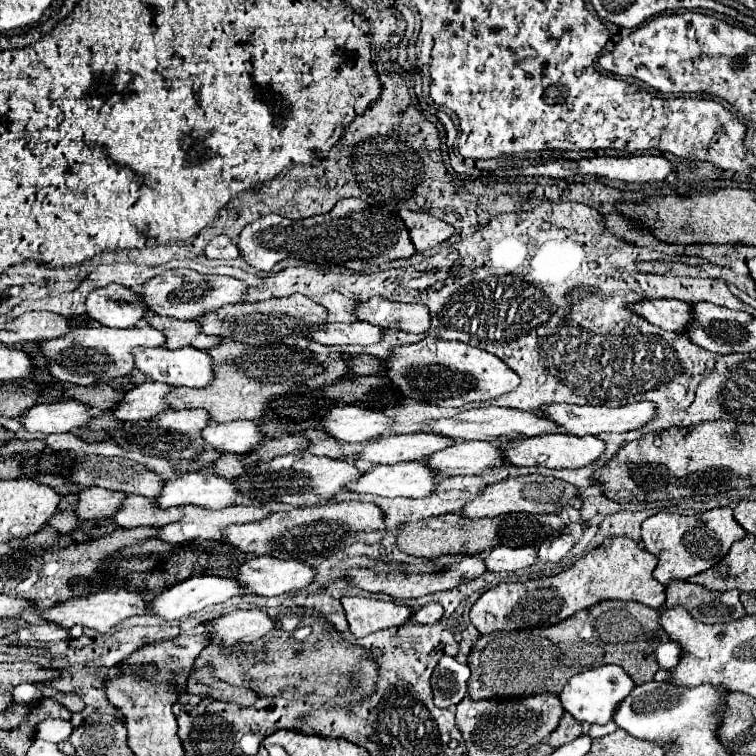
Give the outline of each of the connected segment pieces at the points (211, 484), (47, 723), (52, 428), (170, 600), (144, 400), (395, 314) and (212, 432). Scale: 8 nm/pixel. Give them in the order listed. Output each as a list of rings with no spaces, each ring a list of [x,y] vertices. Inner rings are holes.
[[[212,470],[188,472],[176,480],[168,480],[162,494],[154,500],[160,508],[170,506],[204,506],[204,508],[228,508],[236,504],[240,496],[238,486]]]
[[[48,718],[48,720],[42,720],[36,726],[38,738],[42,738],[46,742],[52,742],[52,744],[60,744],[60,742],[68,740],[72,732],[74,732],[74,726],[68,720],[52,720],[52,718]]]
[[[64,400],[52,404],[38,404],[30,408],[22,414],[22,424],[30,432],[38,430],[44,434],[60,434],[86,426],[92,418],[92,406],[82,404],[78,400]]]
[[[192,576],[176,586],[164,590],[150,602],[150,612],[164,620],[178,620],[190,616],[202,608],[226,602],[234,596],[242,596],[244,588],[236,578],[220,576]]]
[[[144,382],[124,394],[124,398],[116,406],[114,414],[118,420],[124,420],[124,422],[126,420],[138,422],[138,420],[154,418],[154,416],[170,410],[170,406],[166,404],[166,394],[170,390],[172,390],[172,386],[166,386],[160,382]]]
[[[370,298],[358,308],[356,316],[380,328],[398,328],[416,334],[430,330],[430,310],[424,304],[400,304],[386,298]]]
[[[246,420],[226,422],[226,424],[210,422],[204,428],[202,438],[212,448],[230,454],[246,454],[266,440],[262,426],[258,422],[246,422]]]

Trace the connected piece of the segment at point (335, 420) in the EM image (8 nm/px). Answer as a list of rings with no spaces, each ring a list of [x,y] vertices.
[[[338,406],[322,418],[324,430],[340,442],[378,440],[386,430],[396,426],[392,416],[360,406]]]

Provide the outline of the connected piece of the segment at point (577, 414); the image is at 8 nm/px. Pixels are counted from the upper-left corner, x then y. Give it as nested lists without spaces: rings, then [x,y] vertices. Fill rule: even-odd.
[[[636,402],[636,404],[626,404],[620,408],[606,408],[606,406],[574,406],[574,404],[554,404],[554,406],[544,406],[540,410],[544,416],[552,418],[558,422],[562,428],[566,428],[574,436],[598,436],[602,432],[630,432],[630,430],[640,430],[646,426],[654,416],[656,416],[656,406],[654,402]]]

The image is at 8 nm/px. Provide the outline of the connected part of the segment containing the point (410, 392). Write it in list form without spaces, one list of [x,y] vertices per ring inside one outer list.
[[[424,338],[418,344],[398,346],[392,356],[386,358],[386,376],[402,390],[404,396],[414,400],[424,400],[438,406],[464,406],[468,402],[486,402],[508,390],[514,390],[520,384],[518,374],[498,360],[496,354],[486,350],[462,344],[448,342],[438,338]]]

